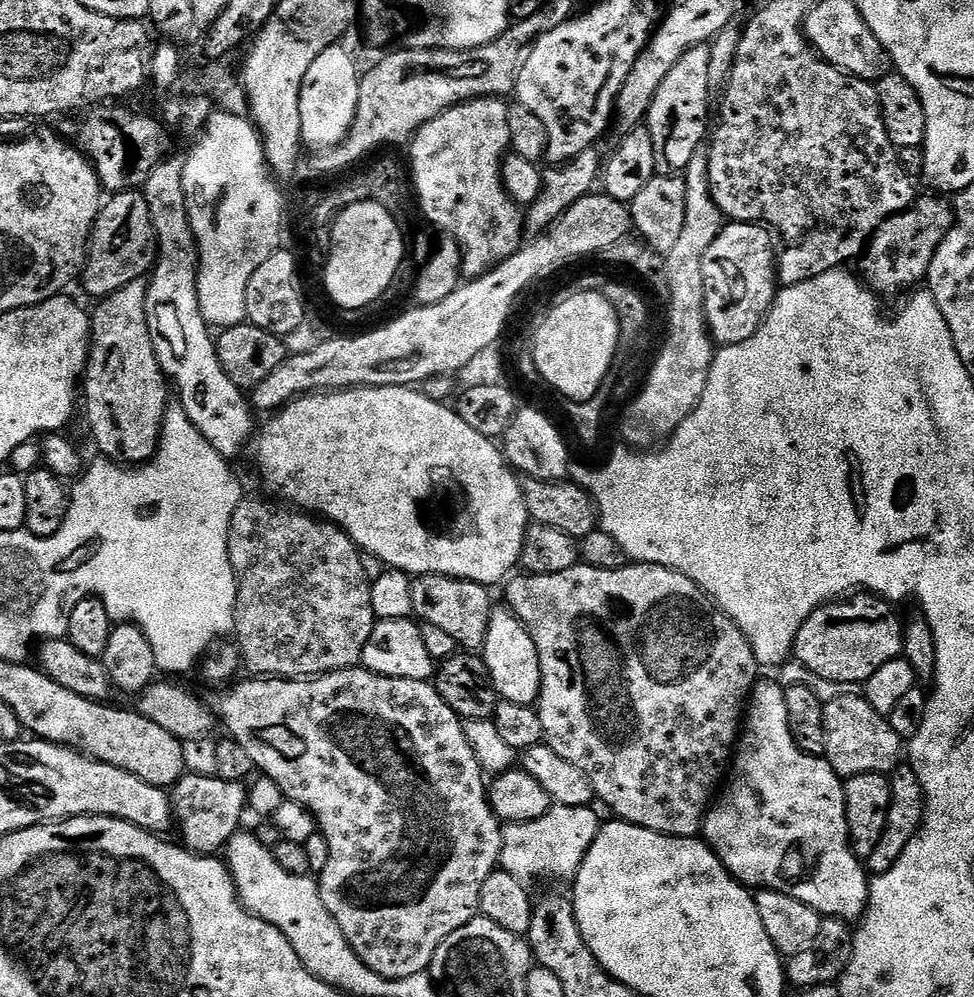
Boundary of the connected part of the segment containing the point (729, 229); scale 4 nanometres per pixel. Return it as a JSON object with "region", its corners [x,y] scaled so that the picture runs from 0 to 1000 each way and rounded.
{"region":[[[747,223],[740,229],[737,239],[733,239],[733,243],[729,243],[729,251],[725,251],[722,263],[723,290],[725,291],[725,307],[723,310],[727,319],[727,330],[736,346],[766,343],[766,339],[773,337],[784,326],[784,320],[789,318],[789,312],[793,309],[793,304],[796,303],[799,296],[799,248],[797,249],[792,236],[794,237],[794,234],[779,223]]]}

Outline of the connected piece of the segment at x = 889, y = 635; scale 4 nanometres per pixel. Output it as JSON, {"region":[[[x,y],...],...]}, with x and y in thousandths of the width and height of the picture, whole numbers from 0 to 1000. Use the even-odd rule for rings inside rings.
{"region":[[[875,596],[838,610],[817,637],[815,662],[842,682],[886,687],[909,664],[925,661],[928,626],[913,603],[898,596]]]}

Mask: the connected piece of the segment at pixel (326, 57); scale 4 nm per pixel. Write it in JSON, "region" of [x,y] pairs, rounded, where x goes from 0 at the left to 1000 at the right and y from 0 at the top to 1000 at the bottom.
{"region":[[[353,46],[336,48],[322,58],[322,66],[314,70],[314,78],[310,82],[310,134],[312,135],[312,144],[332,150],[347,146],[357,137],[357,132],[361,129],[361,124],[366,121],[366,111],[370,102],[370,77],[371,69],[366,69],[366,60],[359,53],[353,49]]]}

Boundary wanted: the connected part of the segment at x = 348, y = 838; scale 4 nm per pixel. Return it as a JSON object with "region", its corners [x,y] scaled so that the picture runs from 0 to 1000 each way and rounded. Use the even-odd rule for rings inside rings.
{"region":[[[373,668],[352,670],[346,674],[337,674],[334,678],[307,682],[254,681],[247,681],[223,693],[226,695],[216,702],[216,709],[225,725],[234,729],[233,737],[242,742],[244,748],[252,749],[253,756],[257,756],[260,771],[280,781],[295,801],[314,808],[324,817],[324,825],[333,840],[337,856],[335,869],[326,876],[329,900],[335,913],[339,913],[347,929],[351,929],[351,937],[355,937],[368,961],[372,961],[372,965],[380,969],[384,977],[397,983],[412,983],[439,975],[450,957],[450,949],[454,949],[454,945],[458,945],[458,941],[462,941],[466,933],[478,929],[478,925],[483,925],[493,915],[495,891],[499,889],[499,881],[510,874],[513,854],[517,848],[515,824],[505,811],[505,805],[501,803],[502,787],[499,782],[497,786],[499,775],[487,756],[487,748],[483,748],[476,735],[477,723],[473,722],[469,714],[462,712],[462,708],[450,696],[447,685],[389,678]]]}

